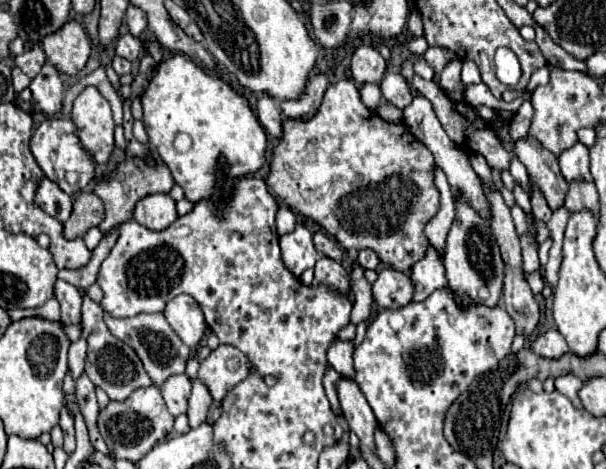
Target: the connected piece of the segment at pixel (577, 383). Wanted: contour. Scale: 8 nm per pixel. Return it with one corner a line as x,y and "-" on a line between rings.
560,376
560,378
556,378
556,390
562,392
564,396
568,396
576,408
582,408
580,398
578,398
580,386
582,386
582,380
576,380
576,376

